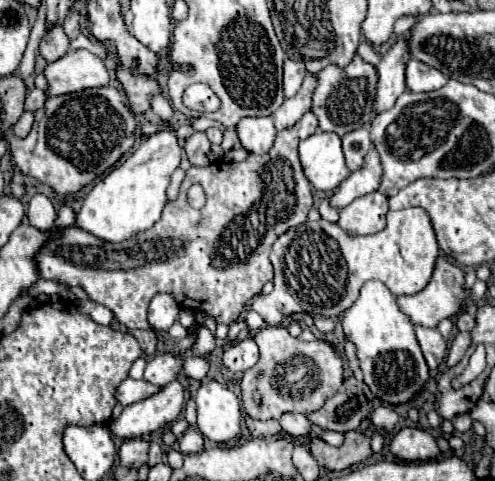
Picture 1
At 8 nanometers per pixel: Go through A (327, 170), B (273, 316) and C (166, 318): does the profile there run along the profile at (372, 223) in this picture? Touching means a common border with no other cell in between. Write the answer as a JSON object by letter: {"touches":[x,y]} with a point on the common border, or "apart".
{"A":"apart","B":{"touches":[364,234]},"C":"apart"}

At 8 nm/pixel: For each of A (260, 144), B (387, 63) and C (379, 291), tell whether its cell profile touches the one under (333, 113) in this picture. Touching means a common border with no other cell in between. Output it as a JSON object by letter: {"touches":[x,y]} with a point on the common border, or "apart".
{"A":"apart","B":{"touches":[376,88]},"C":"apart"}

